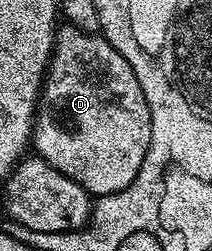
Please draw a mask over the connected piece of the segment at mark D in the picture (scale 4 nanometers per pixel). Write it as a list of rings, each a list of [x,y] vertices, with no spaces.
[[[74,26],[60,27],[55,50],[39,94],[39,106],[33,133],[34,151],[49,166],[61,170],[73,182],[77,182],[92,197],[117,194],[137,178],[141,162],[151,149],[151,115],[149,102],[137,82],[137,74],[120,52],[104,40],[102,35],[82,32]]]

